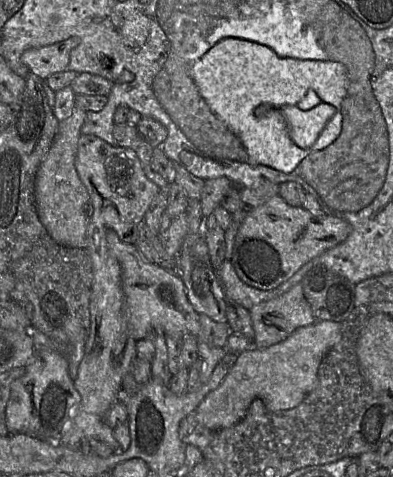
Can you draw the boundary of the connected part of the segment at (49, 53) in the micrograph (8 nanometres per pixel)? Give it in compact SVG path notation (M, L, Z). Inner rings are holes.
M70 37L51 45L29 48L21 55L21 63L46 80L52 74L67 70L70 53L79 43L78 37Z

